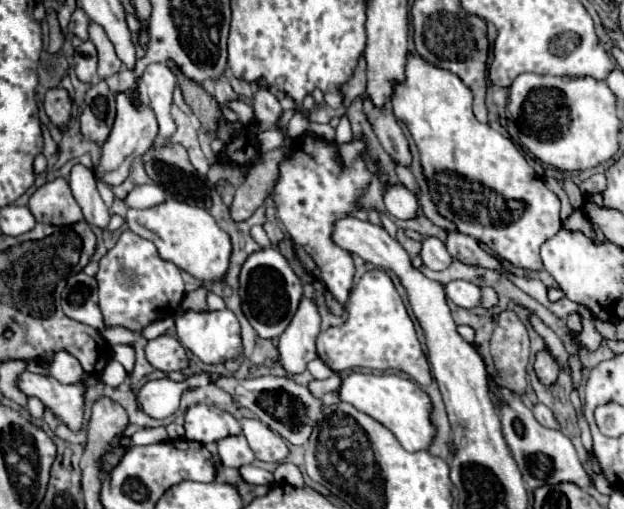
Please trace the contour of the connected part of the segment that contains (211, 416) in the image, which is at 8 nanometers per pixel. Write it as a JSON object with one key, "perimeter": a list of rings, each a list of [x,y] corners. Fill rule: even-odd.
{"perimeter":[[[191,405],[185,413],[185,437],[191,441],[207,445],[239,433],[239,421],[231,413],[219,411],[215,405]]]}

